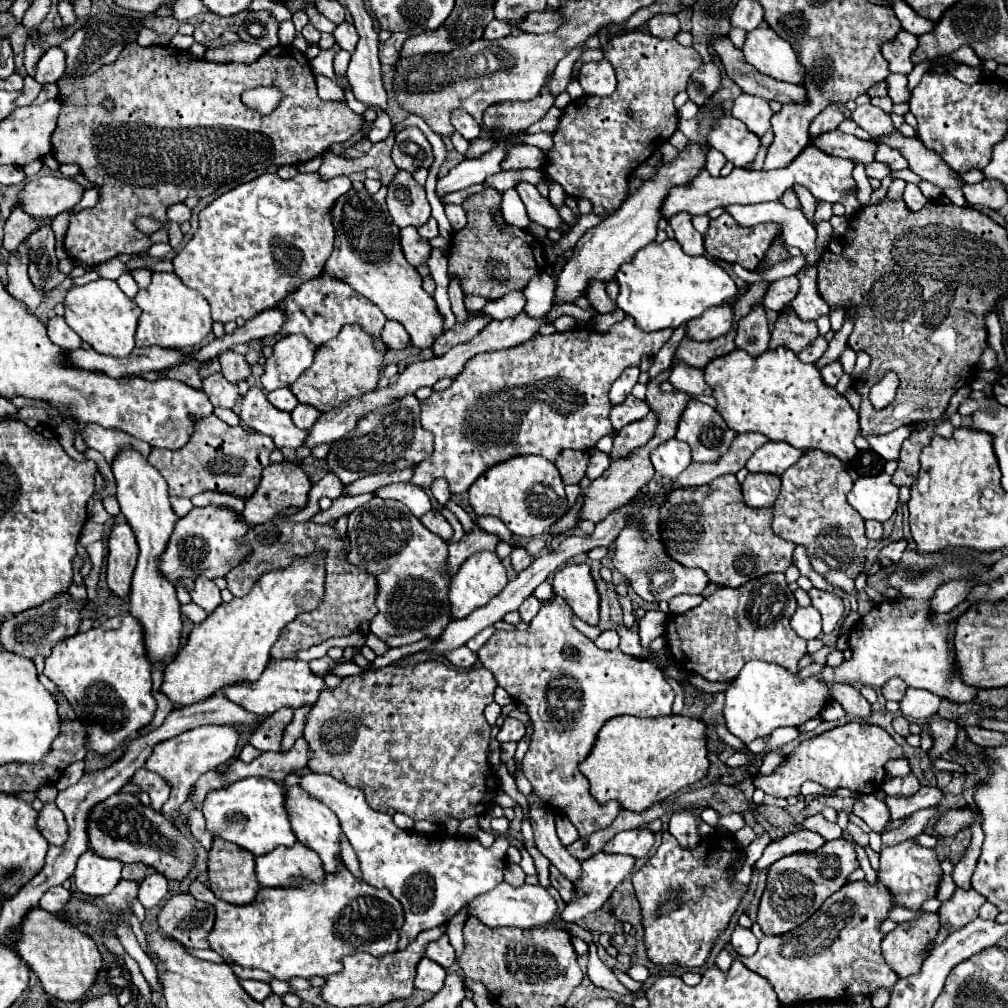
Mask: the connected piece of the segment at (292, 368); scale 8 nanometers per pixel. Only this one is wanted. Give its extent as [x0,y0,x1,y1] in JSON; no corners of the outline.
[262,335,316,391]

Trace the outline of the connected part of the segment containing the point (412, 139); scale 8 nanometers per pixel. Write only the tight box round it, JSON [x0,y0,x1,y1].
[392,127,434,171]

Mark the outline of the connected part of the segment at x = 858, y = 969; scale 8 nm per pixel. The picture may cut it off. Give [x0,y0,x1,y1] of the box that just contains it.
[726,879,898,1005]

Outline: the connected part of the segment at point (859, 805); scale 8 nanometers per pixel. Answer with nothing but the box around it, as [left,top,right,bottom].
[852,795,890,833]

